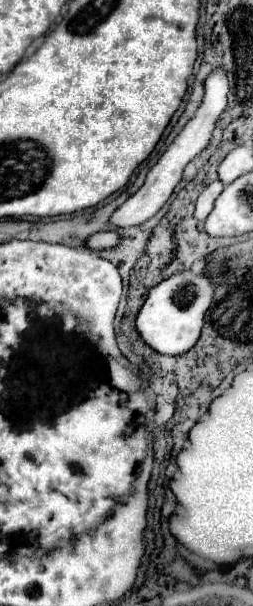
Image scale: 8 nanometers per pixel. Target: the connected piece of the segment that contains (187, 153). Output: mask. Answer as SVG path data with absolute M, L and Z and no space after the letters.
M217 69L215 73L211 73L205 81L205 97L203 97L203 103L201 107L197 109L195 117L183 127L183 131L177 135L177 139L167 147L167 151L161 155L161 159L151 167L151 171L147 173L147 179L143 183L143 187L131 195L111 217L111 225L115 227L131 227L131 225L141 225L145 223L147 219L151 219L163 205L165 201L169 199L169 195L173 193L175 185L181 181L181 173L185 169L185 165L197 157L209 143L211 139L211 133L215 129L215 121L217 117L223 113L225 105L227 105L227 91L229 91L229 85L227 85L227 75L223 69Z

